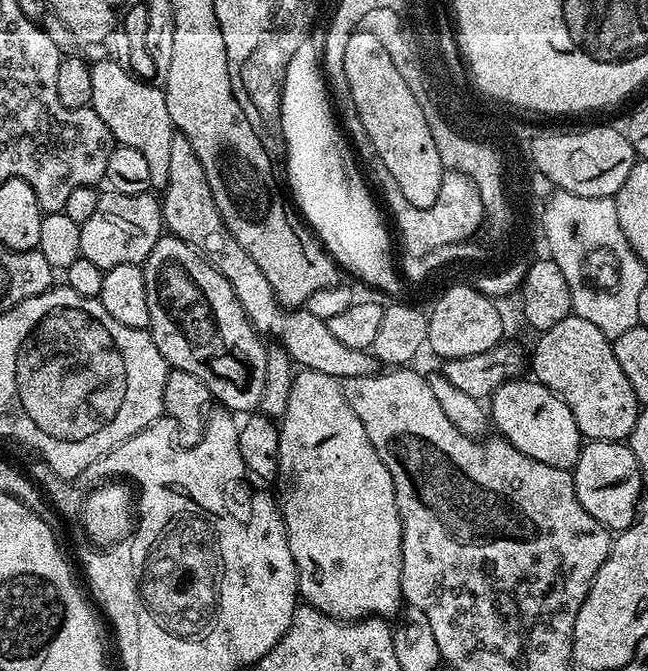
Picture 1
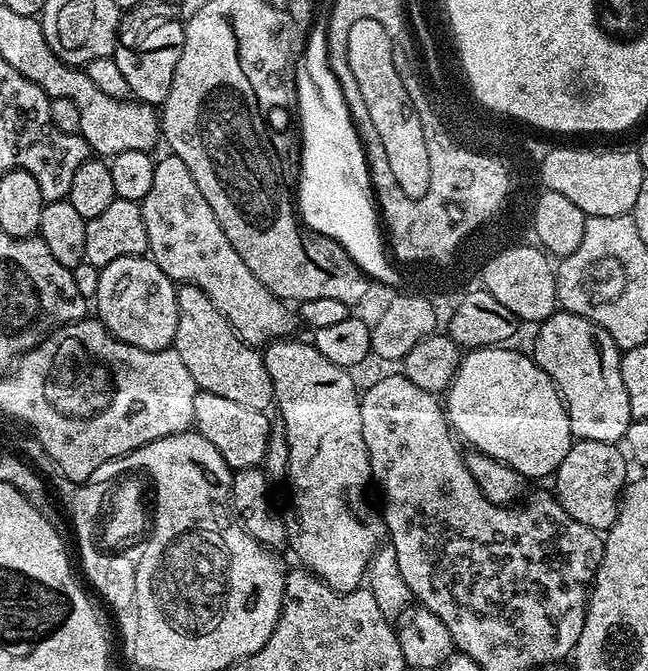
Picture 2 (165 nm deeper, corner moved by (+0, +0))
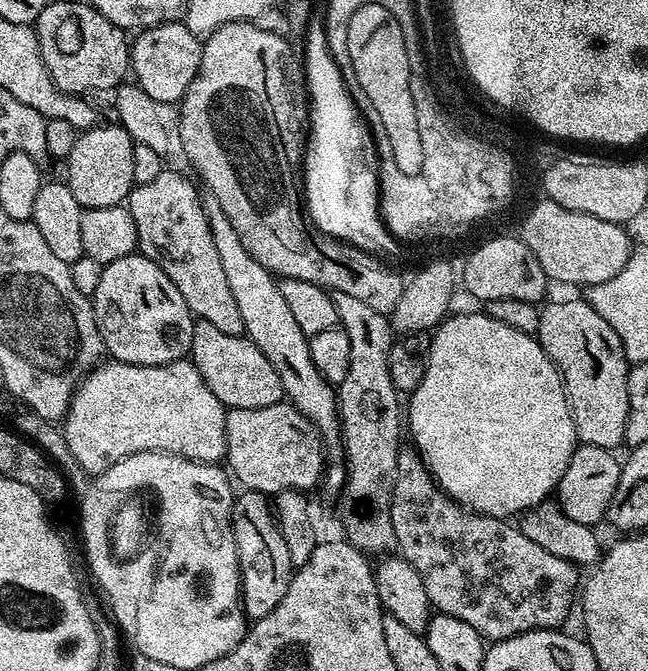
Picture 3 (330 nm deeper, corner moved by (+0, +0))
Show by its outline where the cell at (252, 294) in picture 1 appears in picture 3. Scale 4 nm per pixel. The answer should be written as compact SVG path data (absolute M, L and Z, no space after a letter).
M161 170L154 182L135 185L128 195L126 206L134 218L139 255L150 258L178 286L178 294L186 298L196 320L218 326L227 336L242 336L242 314L238 314L238 302L234 302L230 282L226 282L201 193L196 193L197 185L184 176L183 171Z

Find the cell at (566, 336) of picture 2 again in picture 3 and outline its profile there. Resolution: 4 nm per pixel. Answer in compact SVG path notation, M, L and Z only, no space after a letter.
M587 299L547 304L540 308L535 337L552 363L560 369L564 392L572 408L576 439L580 444L616 450L624 444L628 413L626 378L630 365L624 357L622 342L618 334L610 330L610 322L591 308Z

